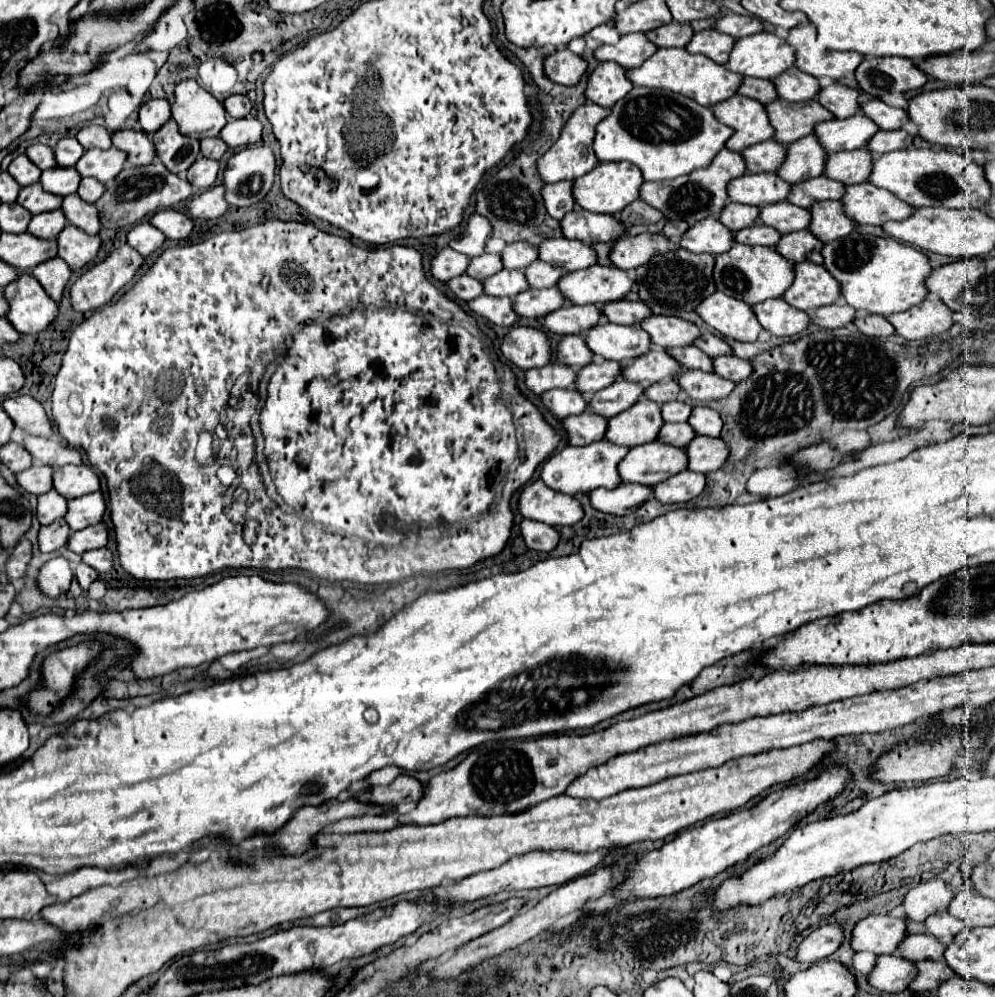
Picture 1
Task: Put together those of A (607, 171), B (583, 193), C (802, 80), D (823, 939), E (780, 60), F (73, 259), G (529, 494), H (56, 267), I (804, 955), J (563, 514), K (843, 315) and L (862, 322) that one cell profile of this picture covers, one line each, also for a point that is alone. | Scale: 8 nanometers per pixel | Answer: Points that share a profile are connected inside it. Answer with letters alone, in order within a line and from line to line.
A B
C
D I
E
F
G J
H
K
L

